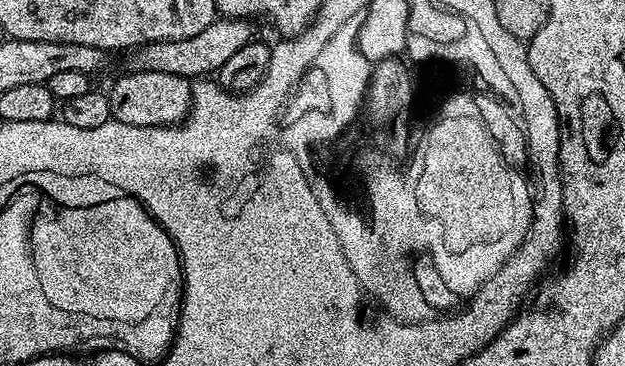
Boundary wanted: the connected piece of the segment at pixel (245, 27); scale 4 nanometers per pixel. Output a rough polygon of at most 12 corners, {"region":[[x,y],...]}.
{"region":[[240,17],[192,39],[140,45],[129,68],[198,79],[255,36]]}

